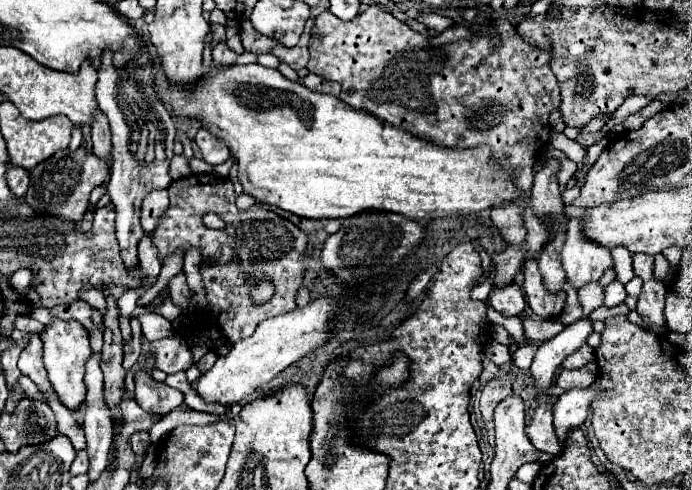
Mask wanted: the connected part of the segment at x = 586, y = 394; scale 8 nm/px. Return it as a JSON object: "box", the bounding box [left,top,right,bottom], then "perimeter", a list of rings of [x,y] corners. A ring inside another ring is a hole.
{"box":[552,386,600,446],"perimeter":[[[594,386],[572,388],[556,400],[552,410],[554,410],[554,430],[556,430],[560,446],[564,446],[568,432],[572,432],[574,428],[584,424],[590,404],[596,398],[596,394],[600,394],[600,392],[594,390]]]}

